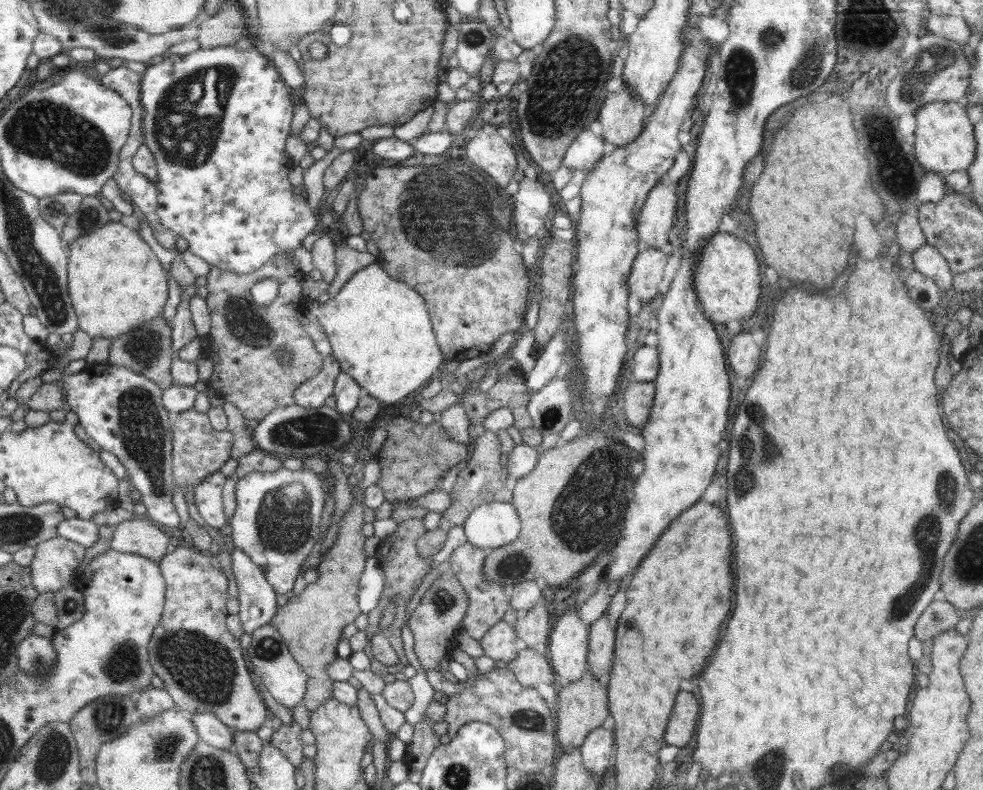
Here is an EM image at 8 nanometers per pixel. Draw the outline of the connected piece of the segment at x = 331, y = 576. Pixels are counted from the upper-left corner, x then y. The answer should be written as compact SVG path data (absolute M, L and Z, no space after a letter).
M353 498L352 506L339 522L334 544L323 552L322 562L315 568L318 573L315 583L308 583L301 593L278 607L268 622L282 635L289 653L307 674L307 687L301 705L310 711L333 698L333 680L327 673L327 666L338 657L337 644L342 630L347 624L354 623L354 619L361 613L358 604L359 580L367 560L363 551L367 538L362 533L365 507Z

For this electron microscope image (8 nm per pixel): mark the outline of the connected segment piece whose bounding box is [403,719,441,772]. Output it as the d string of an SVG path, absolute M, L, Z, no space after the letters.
M428 719L413 724L413 737L407 745L407 752L403 758L410 771L423 771L433 750L441 744L439 736L434 733L431 725Z

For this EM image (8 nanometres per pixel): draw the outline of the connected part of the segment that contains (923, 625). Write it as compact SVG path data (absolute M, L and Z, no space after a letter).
M938 596L918 617L914 636L923 643L938 633L954 629L963 615L951 602Z

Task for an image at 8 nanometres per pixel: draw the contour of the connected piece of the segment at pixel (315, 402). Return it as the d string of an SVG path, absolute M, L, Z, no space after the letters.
M331 355L323 357L321 371L302 383L294 391L295 405L304 409L321 408L333 394L337 374L341 371L339 362Z

